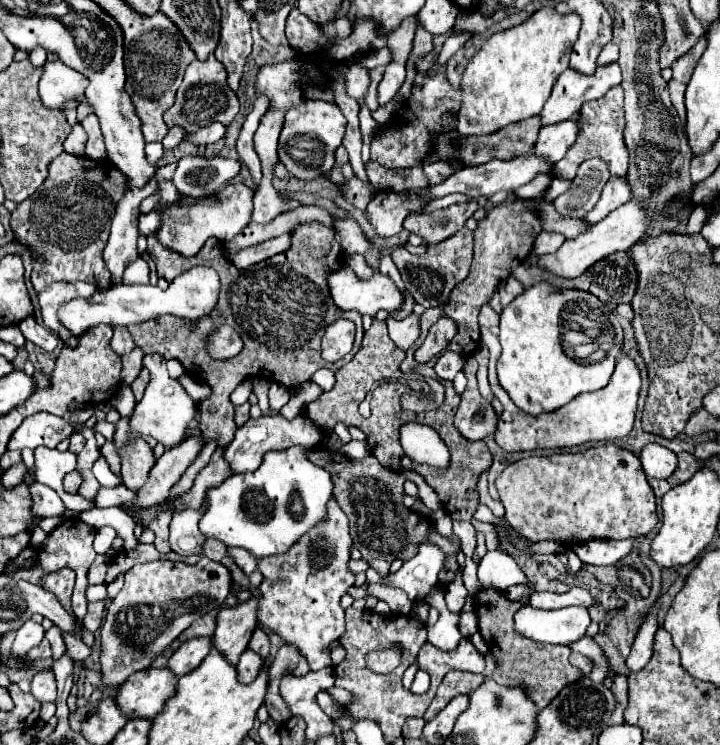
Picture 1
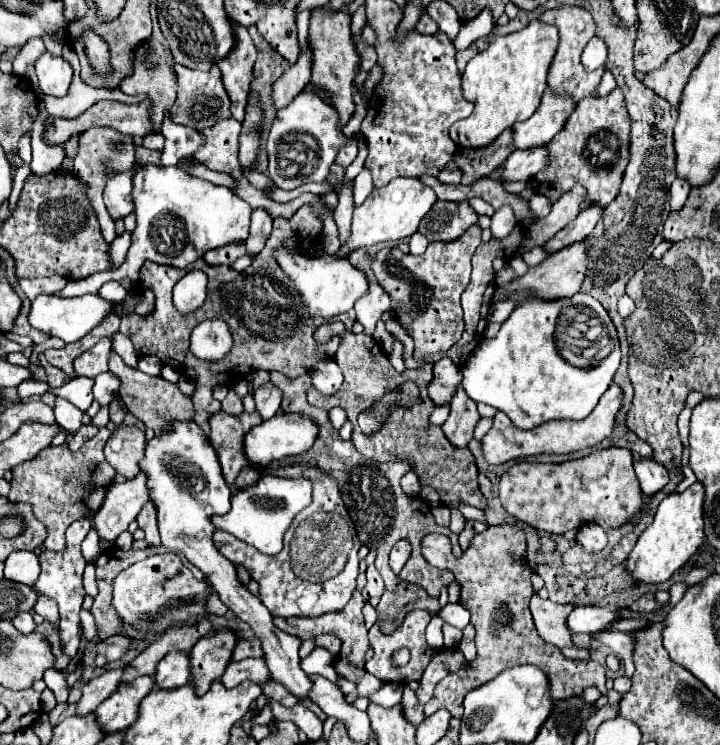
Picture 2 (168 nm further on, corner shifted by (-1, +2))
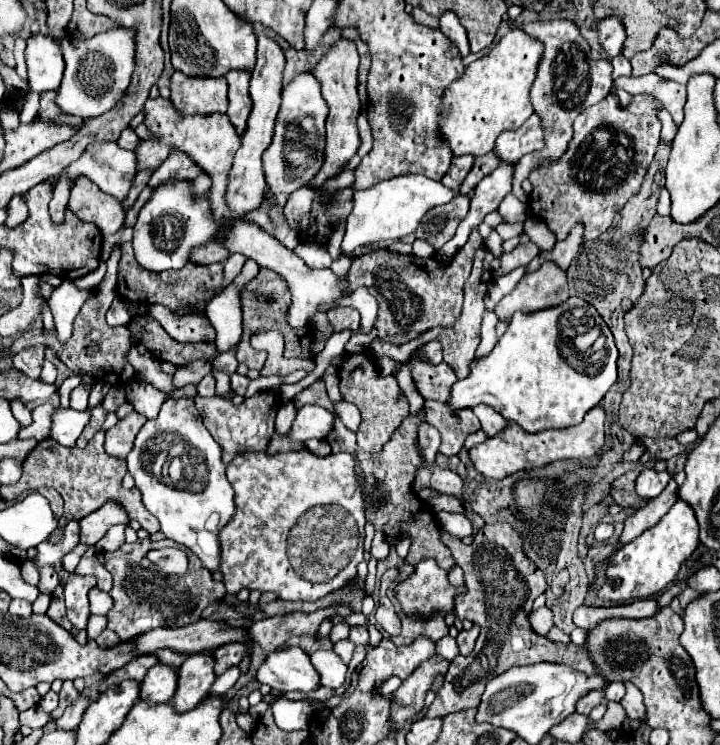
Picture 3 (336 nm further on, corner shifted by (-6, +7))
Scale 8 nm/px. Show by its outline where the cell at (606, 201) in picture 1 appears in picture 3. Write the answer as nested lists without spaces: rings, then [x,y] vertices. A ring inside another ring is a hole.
[[[576,225],[576,227],[572,229],[570,237],[566,237],[564,241],[558,241],[552,251],[546,251],[546,253],[540,253],[538,257],[534,257],[534,261],[528,263],[526,273],[532,273],[532,271],[540,269],[540,265],[546,263],[546,261],[556,263],[560,269],[566,271],[568,265],[572,263],[572,259],[576,257],[578,249],[580,249],[580,243],[582,243],[582,225]]]

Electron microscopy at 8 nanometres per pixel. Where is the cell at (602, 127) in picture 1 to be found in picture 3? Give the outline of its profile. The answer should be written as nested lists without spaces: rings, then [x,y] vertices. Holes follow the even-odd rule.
[[[610,93],[600,103],[584,109],[576,117],[572,125],[574,137],[568,143],[568,149],[562,155],[562,159],[556,161],[550,169],[534,169],[530,173],[532,183],[532,195],[528,199],[530,213],[542,219],[548,225],[548,229],[556,233],[558,241],[566,239],[576,223],[584,225],[584,243],[598,239],[610,227],[614,215],[628,203],[628,199],[634,193],[640,191],[640,185],[654,159],[660,139],[658,109],[662,109],[662,103],[656,97],[632,97],[632,101],[626,107],[622,107],[618,97]]]

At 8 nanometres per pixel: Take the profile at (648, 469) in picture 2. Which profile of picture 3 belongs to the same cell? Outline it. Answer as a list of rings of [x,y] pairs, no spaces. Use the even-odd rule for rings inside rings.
[[[644,469],[636,479],[636,493],[642,499],[658,497],[664,491],[664,487],[670,483],[670,479],[672,479],[672,475],[668,471],[656,473],[654,469]]]

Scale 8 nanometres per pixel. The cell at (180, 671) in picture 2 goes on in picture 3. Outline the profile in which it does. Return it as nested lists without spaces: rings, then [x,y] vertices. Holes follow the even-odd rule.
[[[154,665],[140,683],[140,699],[148,703],[168,703],[176,689],[178,673],[170,673],[166,665]]]

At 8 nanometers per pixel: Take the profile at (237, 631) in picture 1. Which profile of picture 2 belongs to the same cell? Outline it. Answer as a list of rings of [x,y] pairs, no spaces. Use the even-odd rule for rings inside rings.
[[[219,628],[209,638],[201,638],[191,650],[191,670],[195,690],[203,694],[211,682],[219,680],[231,662],[237,646],[237,634],[233,628]]]

